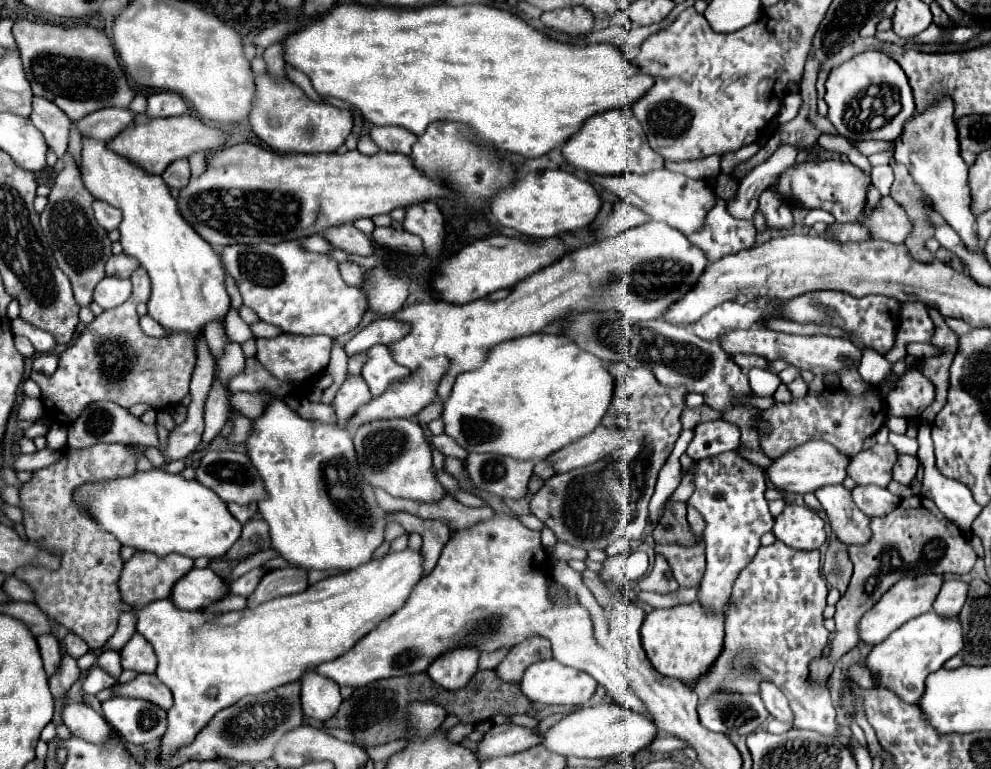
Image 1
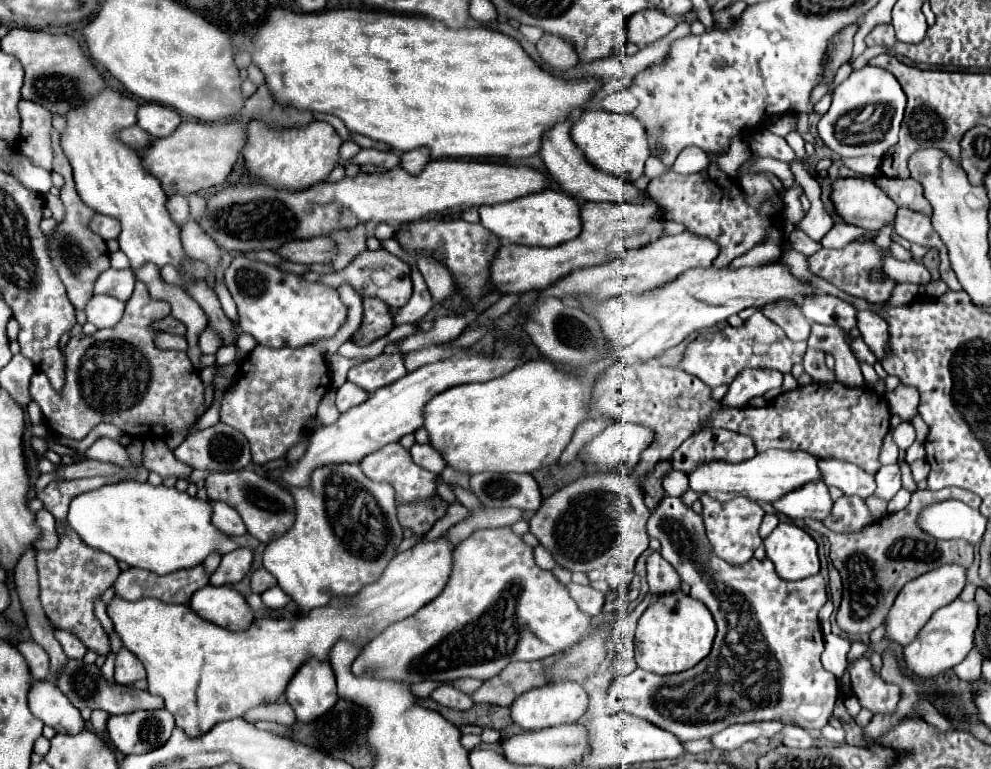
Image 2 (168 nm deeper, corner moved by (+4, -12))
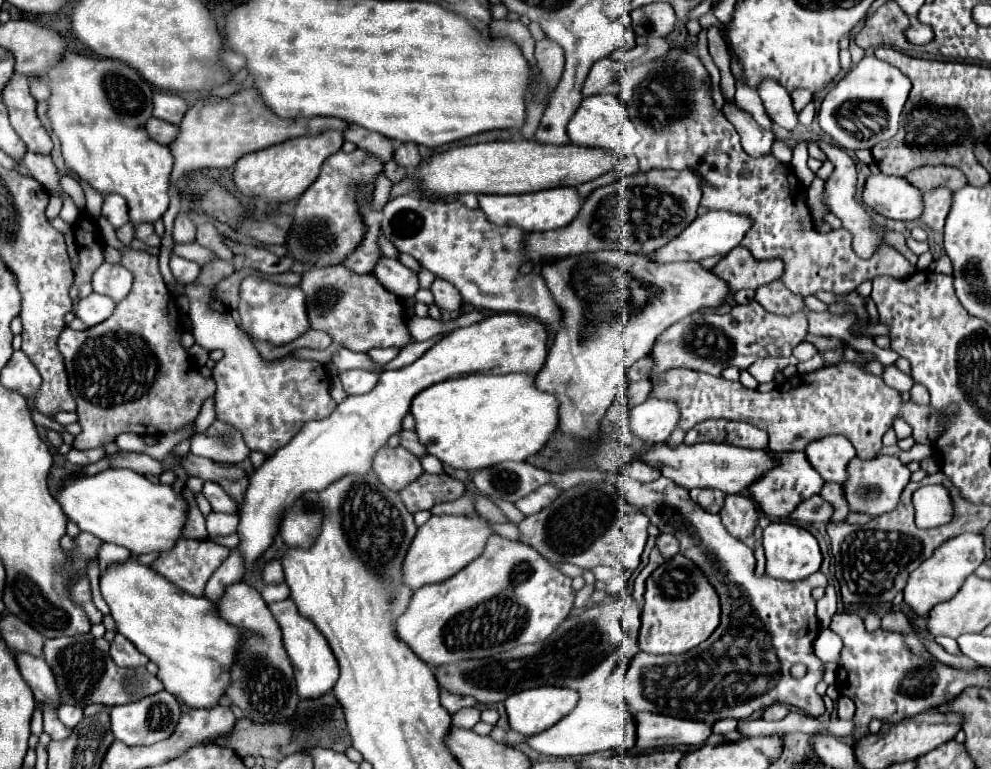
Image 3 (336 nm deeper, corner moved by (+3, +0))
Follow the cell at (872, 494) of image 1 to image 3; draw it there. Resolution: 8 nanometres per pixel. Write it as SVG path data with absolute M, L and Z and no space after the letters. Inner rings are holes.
M813 495L813 497L801 501L801 505L797 505L789 517L807 521L807 523L819 523L819 521L827 523L831 515L833 515L833 507L819 495Z

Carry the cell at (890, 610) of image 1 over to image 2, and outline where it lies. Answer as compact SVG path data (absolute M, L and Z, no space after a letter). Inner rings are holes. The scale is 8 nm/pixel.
M944 565L940 569L934 569L932 573L926 573L924 577L918 577L916 581L910 581L898 593L892 609L888 611L888 615L884 619L884 625L886 625L884 637L896 645L912 643L918 629L922 629L926 625L926 621L932 617L932 613L938 611L940 607L952 603L964 585L966 585L966 569L960 569L960 565Z

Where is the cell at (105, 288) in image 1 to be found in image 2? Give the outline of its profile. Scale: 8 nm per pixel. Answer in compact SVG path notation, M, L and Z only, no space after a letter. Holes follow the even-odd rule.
M94 295L84 311L90 323L94 323L98 329L104 329L116 325L122 319L124 303L110 295Z

